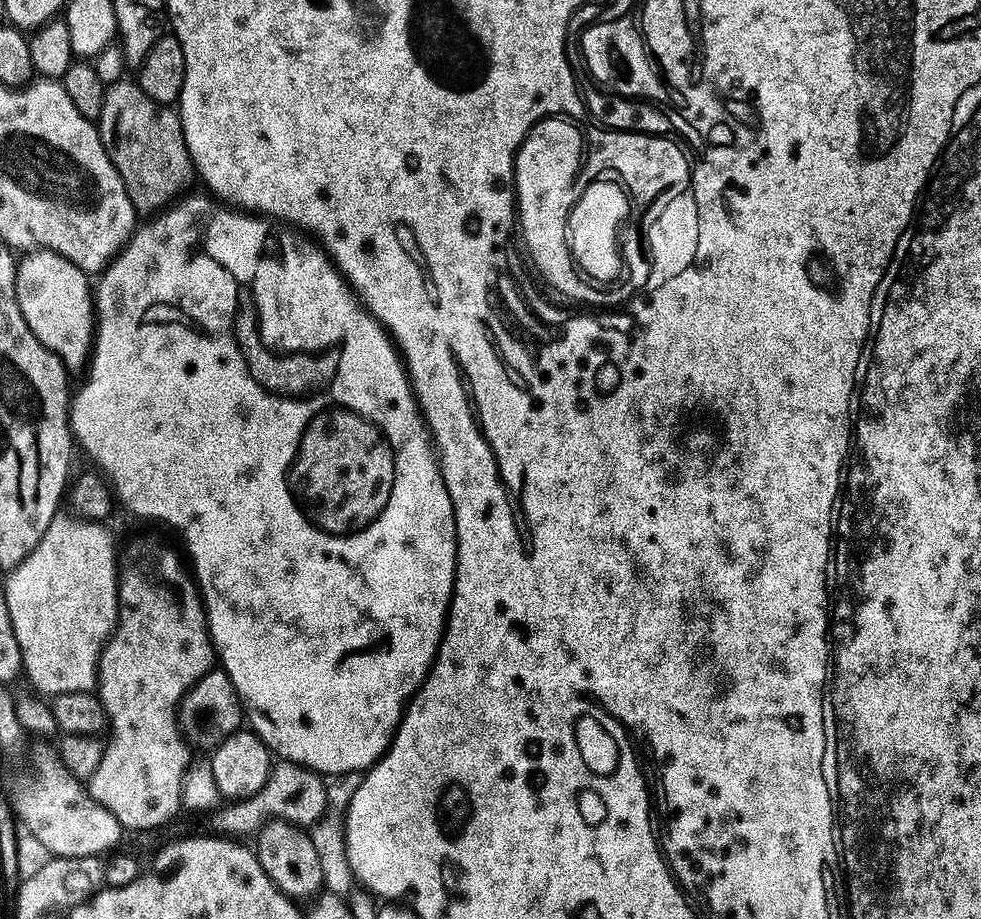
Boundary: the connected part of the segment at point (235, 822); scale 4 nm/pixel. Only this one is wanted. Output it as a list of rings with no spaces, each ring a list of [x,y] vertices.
[[[280,762],[273,767],[266,786],[262,786],[260,792],[237,803],[233,808],[236,808],[233,812],[225,814],[224,824],[228,828],[237,828],[240,832],[255,833],[261,827],[262,821],[267,822],[273,818],[286,820],[291,824],[312,826],[328,809],[328,784],[319,772],[304,768],[301,764]]]

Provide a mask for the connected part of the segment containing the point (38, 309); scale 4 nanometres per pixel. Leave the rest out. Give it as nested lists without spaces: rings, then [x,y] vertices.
[[[32,250],[25,256],[28,257],[24,261],[21,259],[16,266],[16,297],[22,318],[26,318],[42,346],[49,348],[65,368],[83,369],[94,340],[94,310],[84,301],[83,290],[72,288],[72,284],[82,279],[80,269],[59,252],[51,250]]]

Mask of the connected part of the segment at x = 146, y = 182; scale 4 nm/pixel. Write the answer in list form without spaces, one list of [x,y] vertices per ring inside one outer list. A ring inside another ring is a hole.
[[[121,78],[105,87],[98,127],[108,156],[115,164],[137,213],[155,213],[189,191],[188,183],[192,176],[194,180],[194,169],[179,115],[171,107],[158,106],[136,82]]]

